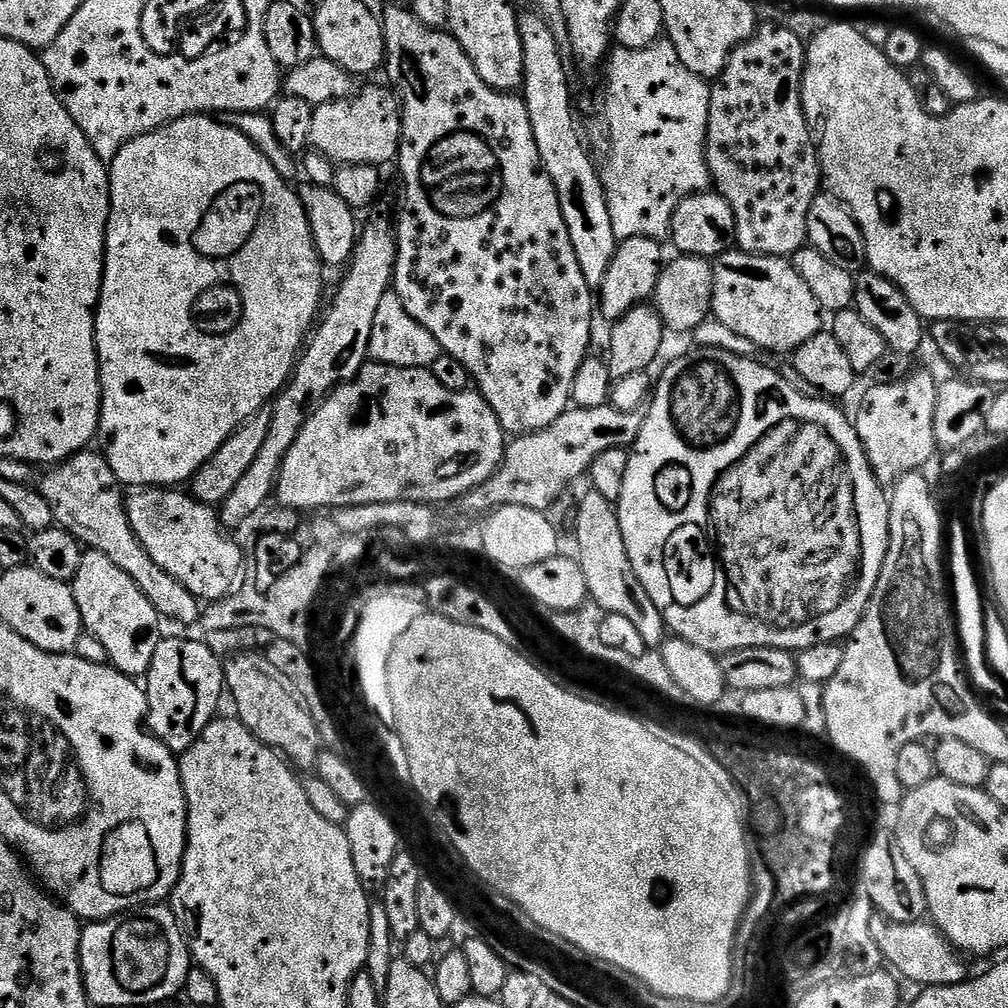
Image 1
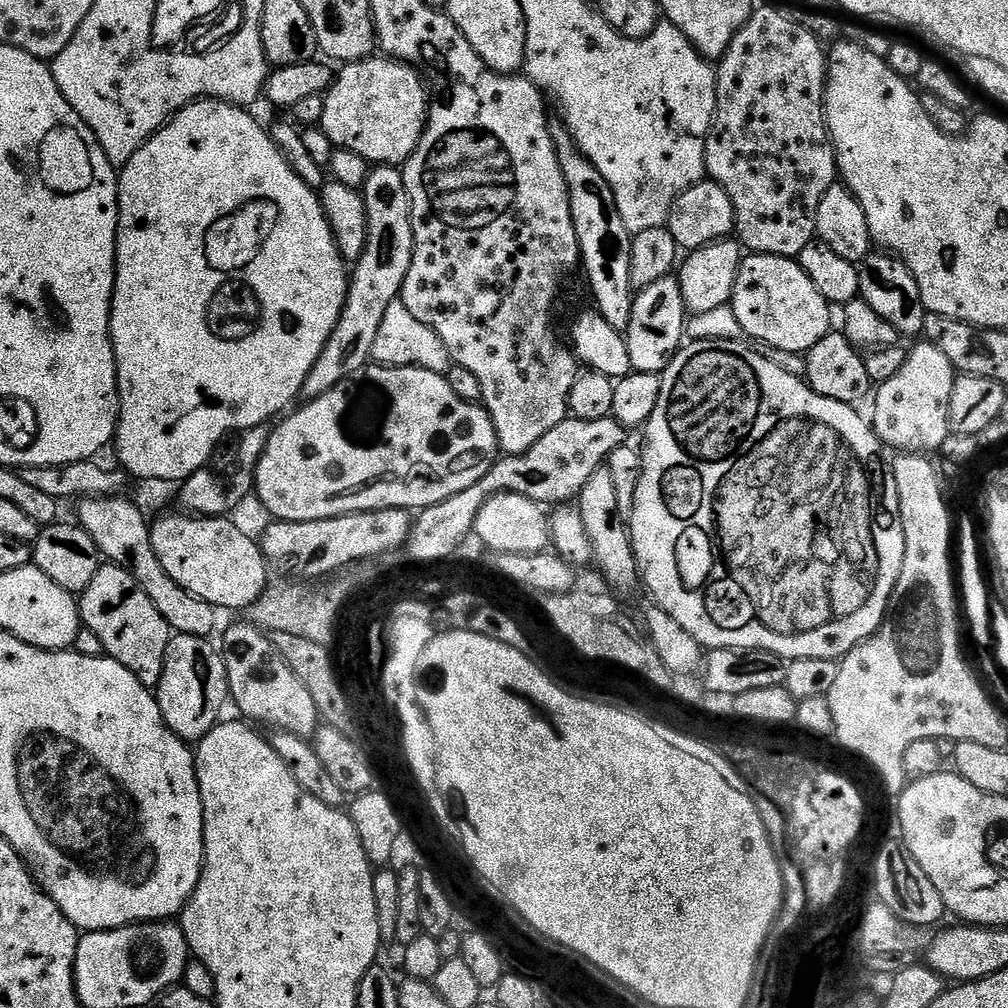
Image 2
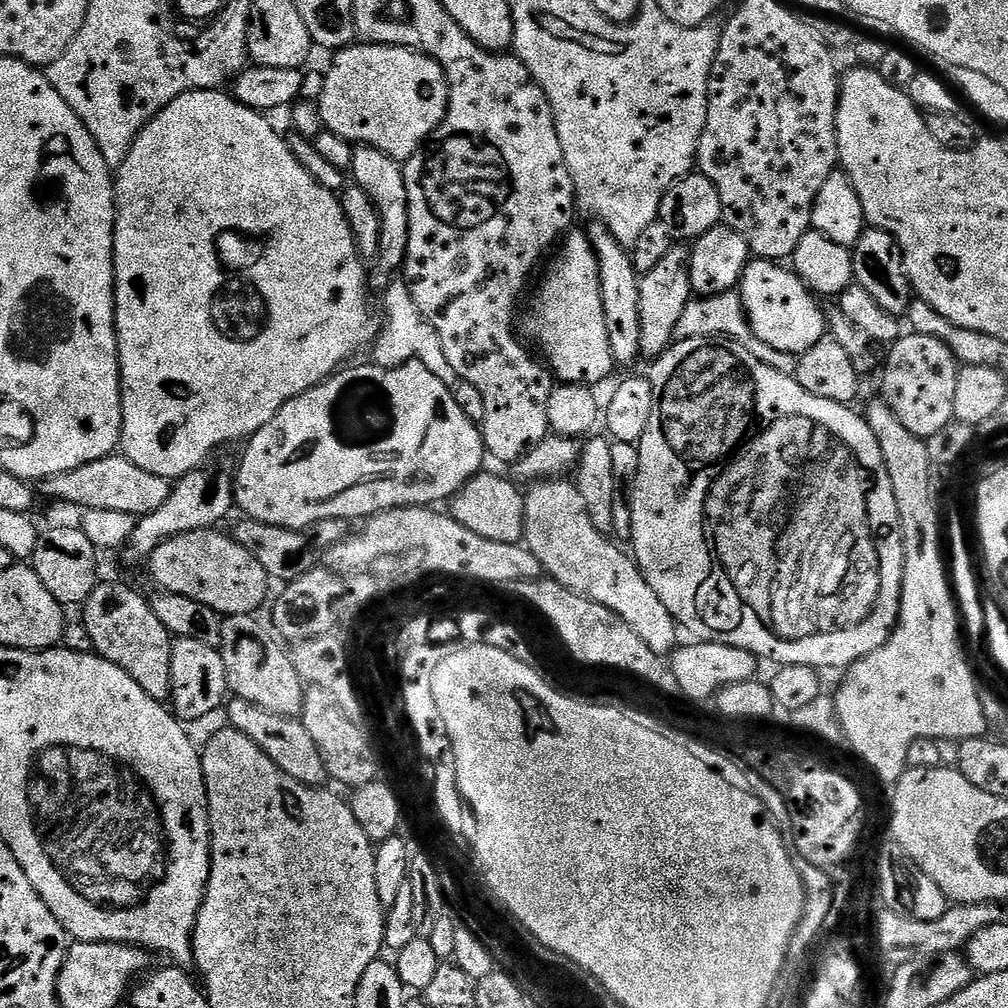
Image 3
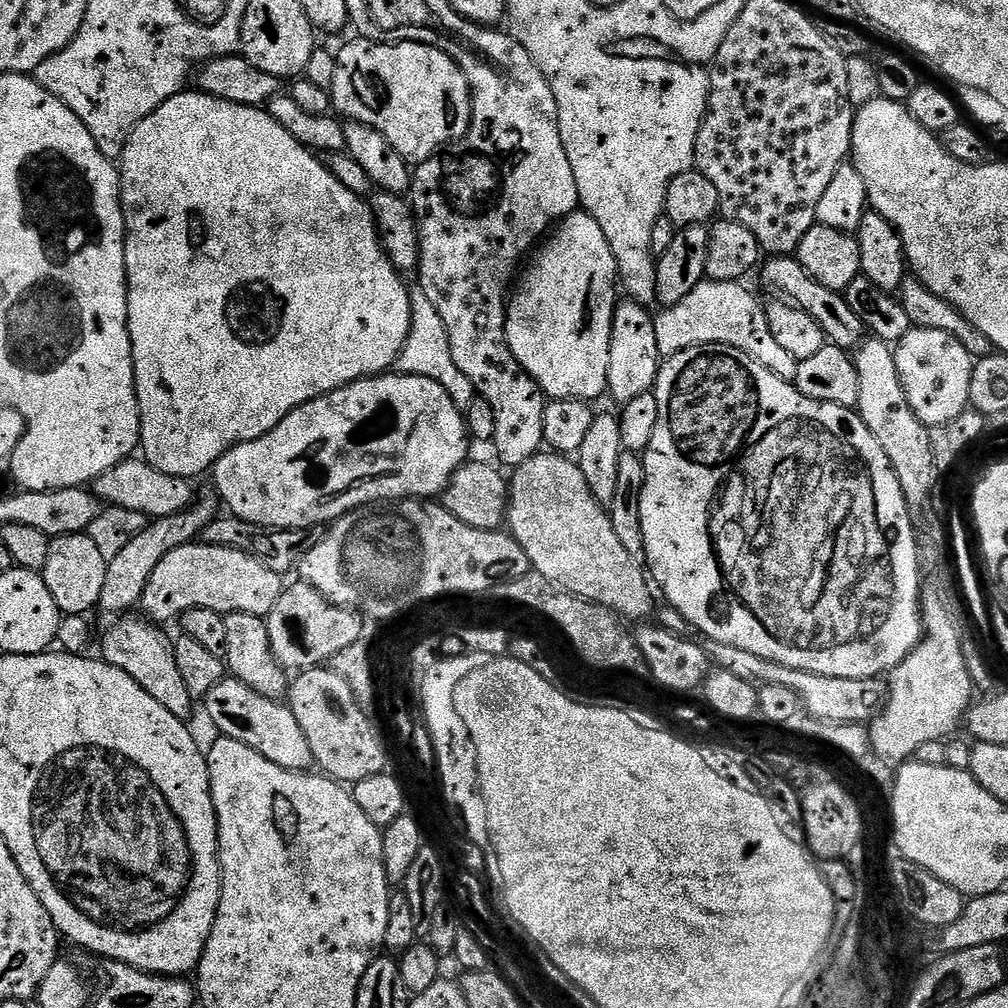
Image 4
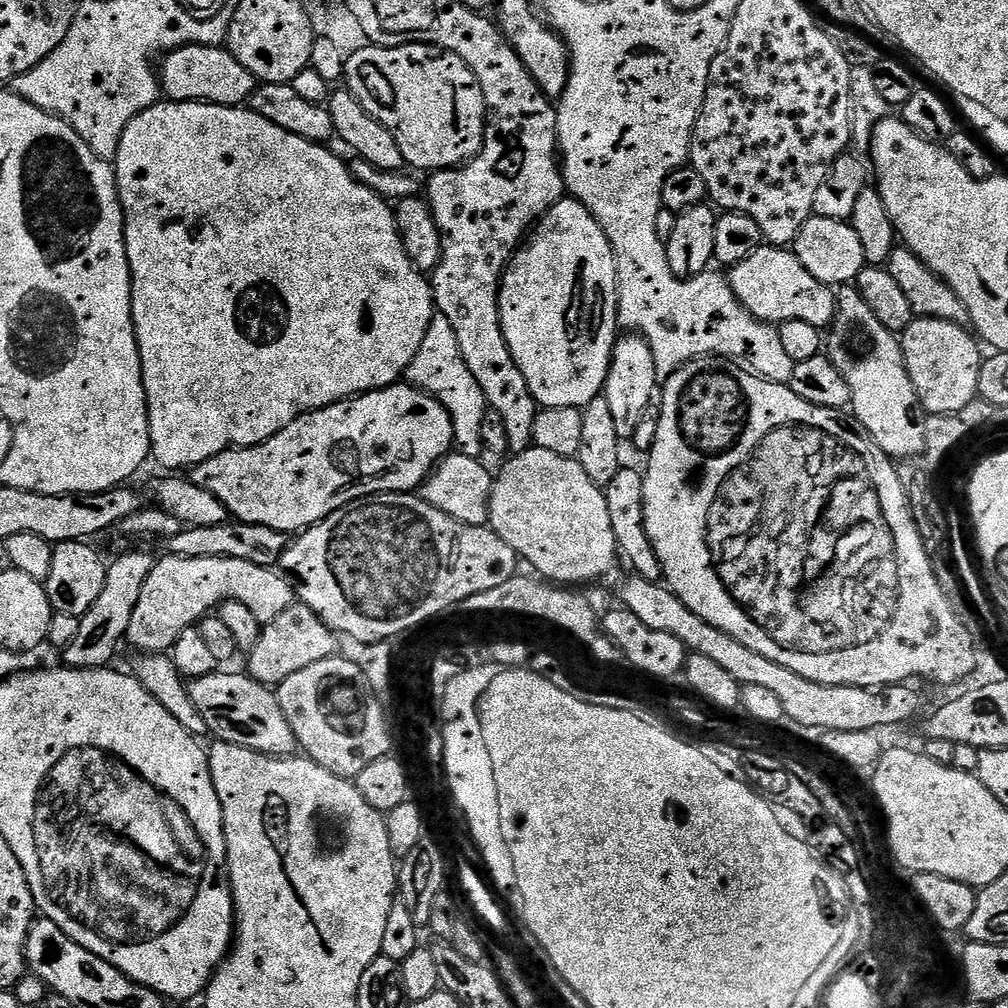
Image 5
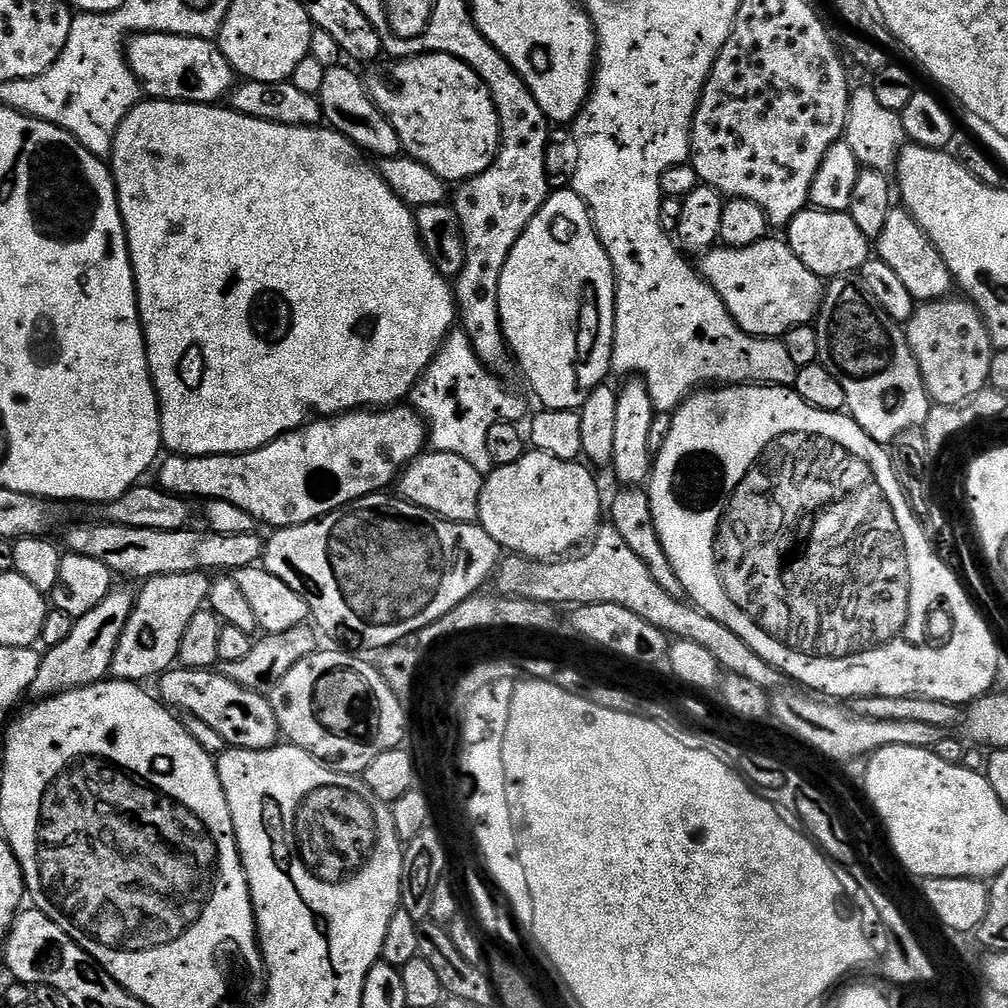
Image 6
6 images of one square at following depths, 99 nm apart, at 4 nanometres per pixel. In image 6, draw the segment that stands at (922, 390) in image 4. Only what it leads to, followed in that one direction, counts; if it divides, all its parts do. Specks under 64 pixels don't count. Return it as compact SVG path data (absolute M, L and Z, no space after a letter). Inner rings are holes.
M967 298L952 299L931 300L929 304L920 304L906 325L908 345L918 362L922 382L926 386L928 398L933 405L966 404L972 397L989 387L988 375L994 345L988 333L988 327L984 325L983 318L980 317L980 313L976 311L976 306L971 300Z

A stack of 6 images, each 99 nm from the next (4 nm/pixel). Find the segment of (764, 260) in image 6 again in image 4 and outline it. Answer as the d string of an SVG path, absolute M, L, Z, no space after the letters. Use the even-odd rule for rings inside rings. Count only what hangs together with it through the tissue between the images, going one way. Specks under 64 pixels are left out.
M778 256L767 261L769 264L763 265L764 284L768 288L777 288L781 292L781 297L787 298L796 307L800 308L824 331L827 343L836 344L845 350L852 350L865 339L866 329L863 322L850 310L847 299L841 293L830 290L822 286L822 282L814 282L810 274L792 256Z

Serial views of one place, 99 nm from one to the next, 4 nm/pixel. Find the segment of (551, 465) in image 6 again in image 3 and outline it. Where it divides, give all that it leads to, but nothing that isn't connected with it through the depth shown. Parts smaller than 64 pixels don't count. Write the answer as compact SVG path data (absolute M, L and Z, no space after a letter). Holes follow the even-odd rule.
M552 478L547 482L540 482L535 485L536 488L532 493L527 493L524 502L524 534L526 537L526 546L538 558L541 569L551 579L557 580L564 588L571 592L577 592L580 596L590 598L618 614L654 654L668 658L676 651L678 641L676 641L676 632L678 625L676 619L662 606L662 598L654 594L650 582L640 573L639 566L636 565L635 559L627 551L624 552L616 544L608 541L609 537L600 532L594 526L594 522L588 513L586 502L582 502L582 494L577 490L575 483L566 482L564 478Z

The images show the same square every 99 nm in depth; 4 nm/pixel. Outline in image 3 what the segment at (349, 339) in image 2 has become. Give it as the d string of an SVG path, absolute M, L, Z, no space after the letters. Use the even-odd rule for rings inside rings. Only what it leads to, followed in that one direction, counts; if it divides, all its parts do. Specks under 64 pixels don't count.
M354 147L354 162L350 169L355 187L366 190L370 202L380 211L380 272L388 276L391 272L399 273L404 267L404 257L408 254L408 235L410 218L408 217L408 191L401 161L382 154L377 148Z

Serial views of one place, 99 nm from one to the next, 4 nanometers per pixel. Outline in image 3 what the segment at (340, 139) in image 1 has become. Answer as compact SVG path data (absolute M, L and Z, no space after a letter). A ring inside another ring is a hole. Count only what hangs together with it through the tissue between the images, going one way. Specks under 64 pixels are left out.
M357 42L335 53L332 69L324 77L322 98L318 107L325 129L353 146L377 148L390 158L407 162L421 151L446 118L450 103L450 85L437 60L412 48Z

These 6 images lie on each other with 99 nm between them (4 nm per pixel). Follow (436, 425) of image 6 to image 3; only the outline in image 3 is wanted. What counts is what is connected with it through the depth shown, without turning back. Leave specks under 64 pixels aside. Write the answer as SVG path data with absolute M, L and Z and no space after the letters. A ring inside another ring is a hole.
M407 283L392 284L388 288L388 293L384 296L384 312L388 315L388 321L383 321L382 331L375 341L376 357L374 363L378 368L401 368L404 364L410 364L415 361L417 364L426 366L430 374L434 374L443 382L447 388L455 389L456 385L461 383L459 374L450 366L450 361L446 359L446 350L442 350L442 338L422 318L418 306L414 302L414 294L410 294Z

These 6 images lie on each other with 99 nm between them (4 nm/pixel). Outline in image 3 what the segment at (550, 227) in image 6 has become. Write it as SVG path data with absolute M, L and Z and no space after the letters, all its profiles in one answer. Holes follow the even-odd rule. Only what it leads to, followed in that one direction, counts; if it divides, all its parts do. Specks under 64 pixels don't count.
M583 231L569 233L563 244L536 292L528 316L525 320L523 317L522 328L542 348L547 365L559 381L597 386L616 368L606 329L597 256Z

